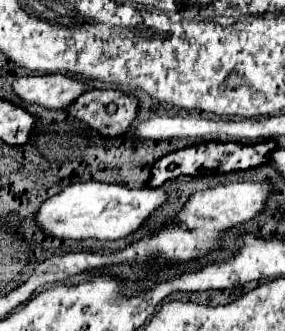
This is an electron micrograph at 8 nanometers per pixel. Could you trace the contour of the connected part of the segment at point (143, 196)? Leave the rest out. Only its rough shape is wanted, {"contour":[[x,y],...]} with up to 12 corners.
{"contour":[[71,184],[35,224],[57,238],[119,240],[167,200],[161,188]]}

